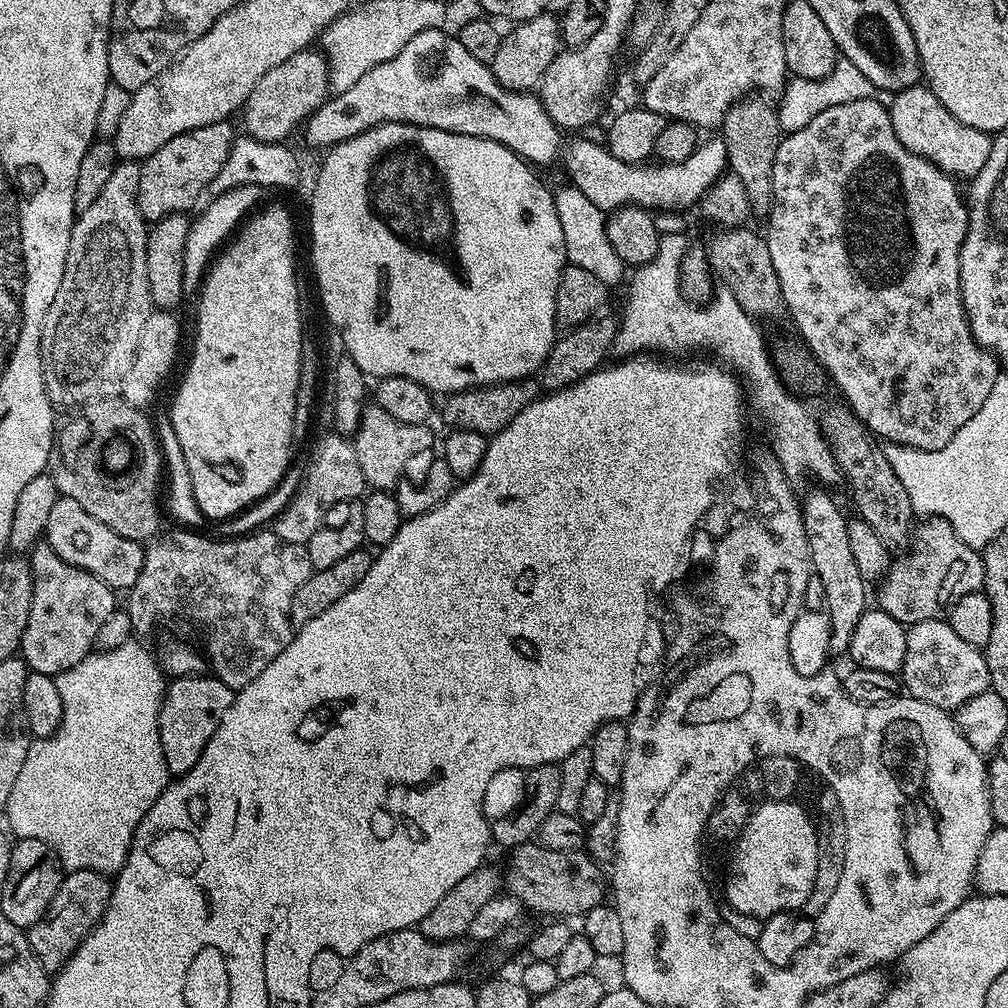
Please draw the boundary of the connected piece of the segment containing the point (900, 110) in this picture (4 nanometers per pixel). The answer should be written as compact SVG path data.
M926 86L907 88L891 97L890 111L894 134L898 134L898 142L906 146L914 154L926 158L943 172L953 178L971 178L986 166L986 158L990 158L993 137L982 130L974 130L974 126L966 126L966 122L958 122L942 102Z

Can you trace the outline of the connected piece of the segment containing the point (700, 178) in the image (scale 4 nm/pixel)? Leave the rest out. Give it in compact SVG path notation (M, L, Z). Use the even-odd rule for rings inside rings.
M705 139L700 147L694 150L694 154L690 154L690 158L686 158L686 162L678 162L677 164L656 162L627 164L614 158L614 154L610 154L603 143L595 144L592 140L576 140L568 148L568 153L564 156L564 164L568 167L569 174L572 175L571 187L580 188L582 194L586 194L586 198L590 198L590 202L594 202L594 206L601 208L605 214L611 214L616 209L624 207L625 204L635 204L649 210L688 208L691 204L692 207L699 205L700 200L710 190L713 182L725 175L728 168L728 151L723 139Z

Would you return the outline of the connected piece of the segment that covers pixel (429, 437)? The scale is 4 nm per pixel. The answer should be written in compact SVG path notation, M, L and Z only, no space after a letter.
M374 402L365 407L358 430L354 433L354 443L358 454L358 466L362 466L362 478L365 485L372 490L392 490L401 482L419 482L423 480L426 473L430 470L434 459L434 453L438 448L438 436L431 432L428 424L407 424L398 422L398 418L386 414L382 406Z

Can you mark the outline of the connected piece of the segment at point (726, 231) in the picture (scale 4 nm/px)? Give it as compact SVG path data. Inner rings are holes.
M748 226L724 228L709 244L706 244L708 261L712 271L720 276L723 287L729 288L738 298L738 306L746 310L749 316L776 316L785 311L782 286L778 282L778 274L774 271L774 262L770 262L770 246L763 235L751 232Z

